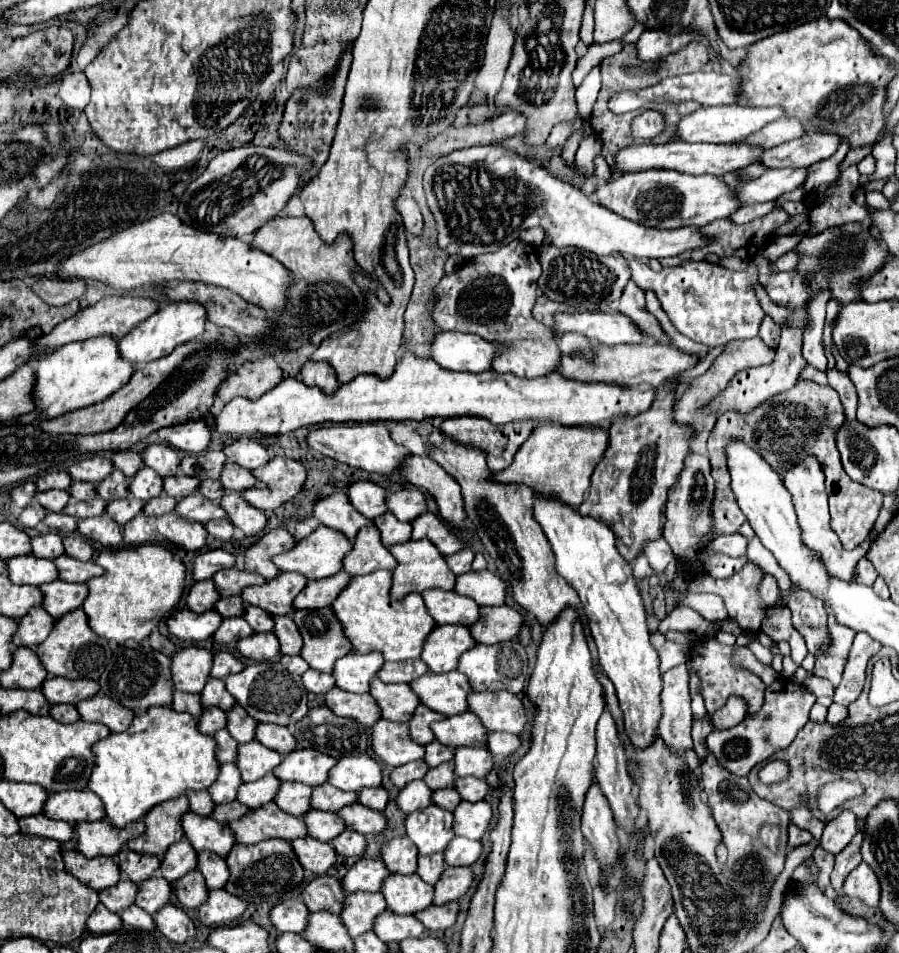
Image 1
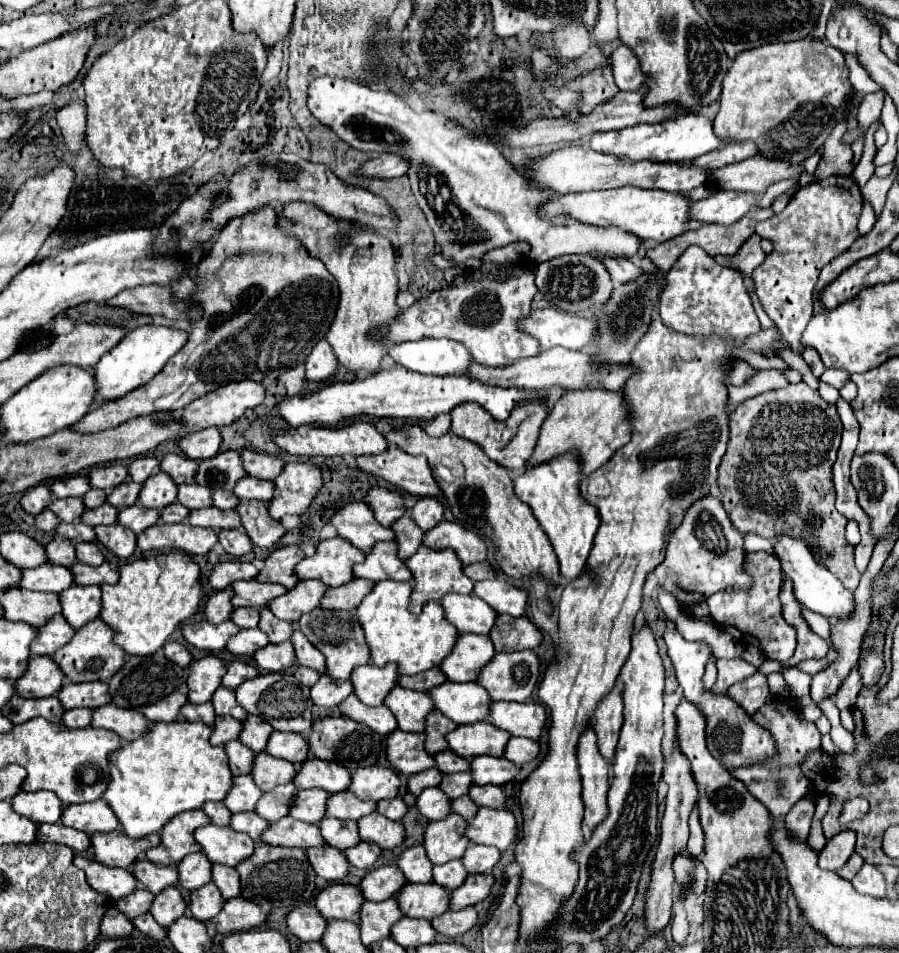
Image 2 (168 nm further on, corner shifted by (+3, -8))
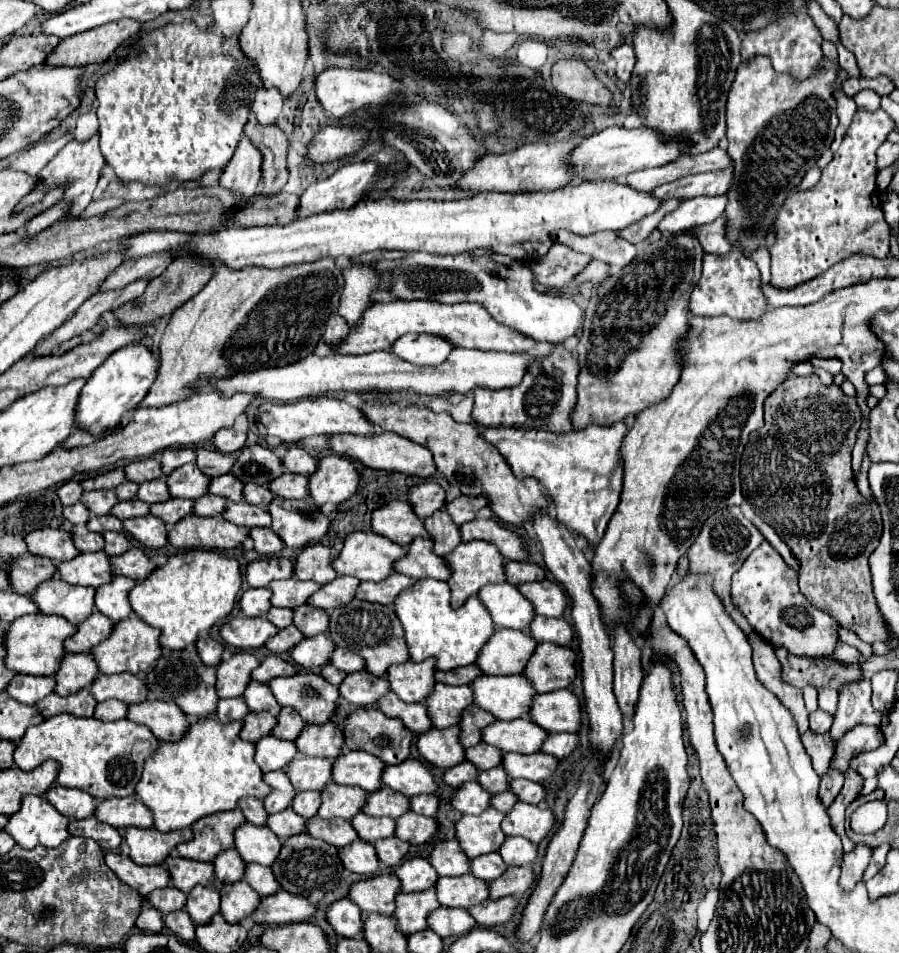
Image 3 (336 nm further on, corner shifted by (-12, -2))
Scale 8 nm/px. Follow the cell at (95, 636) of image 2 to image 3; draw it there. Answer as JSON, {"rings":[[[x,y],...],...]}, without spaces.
{"rings":[[[130,616],[122,622],[116,622],[116,626],[112,628],[112,634],[104,642],[100,642],[100,646],[94,646],[92,650],[88,650],[88,654],[92,654],[92,658],[96,660],[100,674],[130,672],[130,674],[136,674],[142,678],[148,670],[152,670],[156,658],[160,658],[158,636],[160,636],[158,628],[152,628],[146,622],[142,622],[140,618]]]}

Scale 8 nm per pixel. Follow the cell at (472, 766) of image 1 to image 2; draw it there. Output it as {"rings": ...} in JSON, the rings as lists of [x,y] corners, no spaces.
{"rings":[[[475,756],[471,760],[471,774],[475,784],[493,784],[493,786],[505,786],[507,782],[513,782],[519,774],[519,768],[505,760],[505,758],[493,758],[493,756]]]}

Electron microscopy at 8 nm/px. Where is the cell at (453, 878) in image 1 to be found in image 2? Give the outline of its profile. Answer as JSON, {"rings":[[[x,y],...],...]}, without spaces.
{"rings":[[[475,874],[469,876],[469,880],[465,880],[465,884],[461,884],[461,888],[453,890],[453,910],[463,910],[467,906],[475,906],[479,902],[483,902],[493,886],[495,878],[493,874]]]}

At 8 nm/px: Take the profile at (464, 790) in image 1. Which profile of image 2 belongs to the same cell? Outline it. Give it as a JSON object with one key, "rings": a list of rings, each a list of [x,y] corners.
{"rings":[[[473,786],[469,796],[475,804],[487,808],[503,808],[507,804],[507,794],[501,786]]]}

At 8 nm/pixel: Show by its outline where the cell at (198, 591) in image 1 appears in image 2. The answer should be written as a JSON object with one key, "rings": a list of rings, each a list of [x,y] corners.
{"rings":[[[231,588],[219,590],[219,592],[215,592],[215,594],[209,596],[207,606],[205,606],[205,616],[207,616],[207,620],[209,620],[211,624],[221,624],[221,622],[229,620],[231,612],[235,610],[233,604],[231,604],[231,598],[233,598],[233,596],[235,596],[235,594],[231,592]]]}

